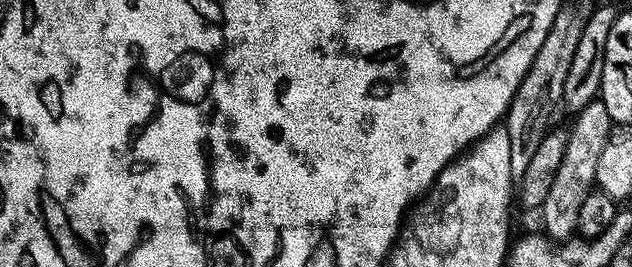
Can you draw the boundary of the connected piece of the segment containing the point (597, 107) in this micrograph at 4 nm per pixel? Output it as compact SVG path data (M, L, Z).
M599 97L590 101L586 109L577 112L574 119L576 121L568 131L566 153L562 153L562 165L558 165L558 173L550 184L550 194L538 209L540 223L544 226L541 227L543 234L557 241L571 239L577 234L578 209L582 209L582 201L586 201L586 197L596 187L598 156L602 149L606 149L606 141L614 126L610 113L606 113L604 100Z

